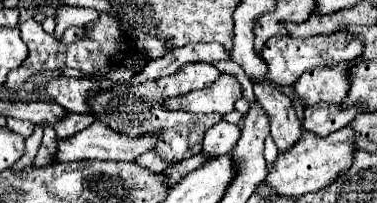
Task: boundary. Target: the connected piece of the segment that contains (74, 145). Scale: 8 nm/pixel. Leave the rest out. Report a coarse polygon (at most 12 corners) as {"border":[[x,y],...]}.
{"border":[[94,120],[58,140],[56,162],[134,160],[156,134],[128,138]]}

